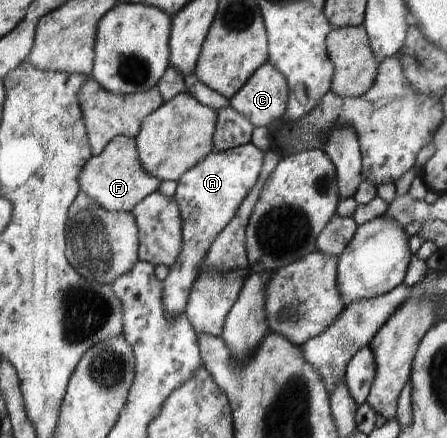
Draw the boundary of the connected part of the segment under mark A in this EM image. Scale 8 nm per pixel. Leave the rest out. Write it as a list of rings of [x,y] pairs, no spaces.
[[[252,142],[228,150],[210,150],[206,158],[186,171],[177,182],[174,200],[180,212],[182,248],[168,267],[168,276],[162,282],[162,306],[166,314],[185,314],[190,290],[203,267],[202,261],[208,254],[212,242],[234,218],[238,206],[256,184],[260,175],[264,152]]]

